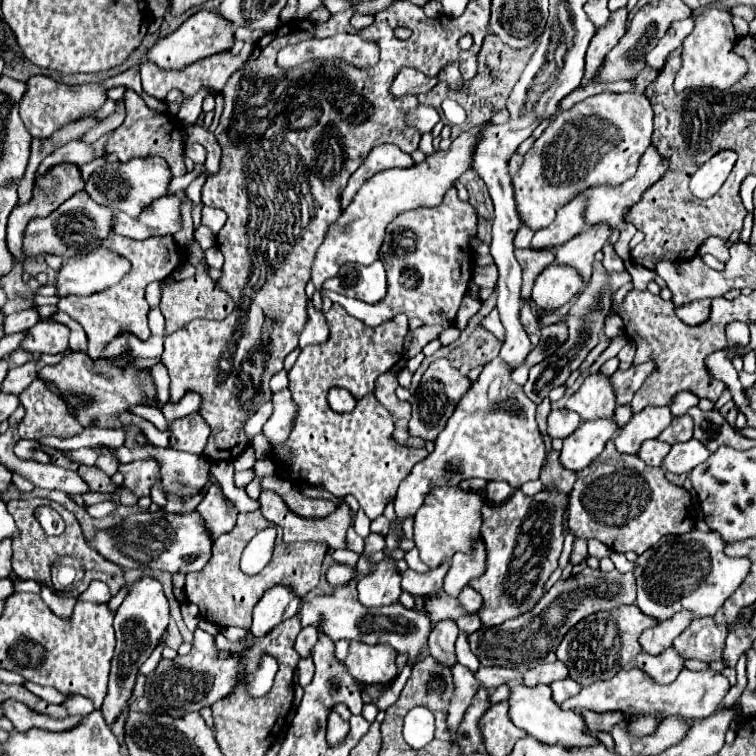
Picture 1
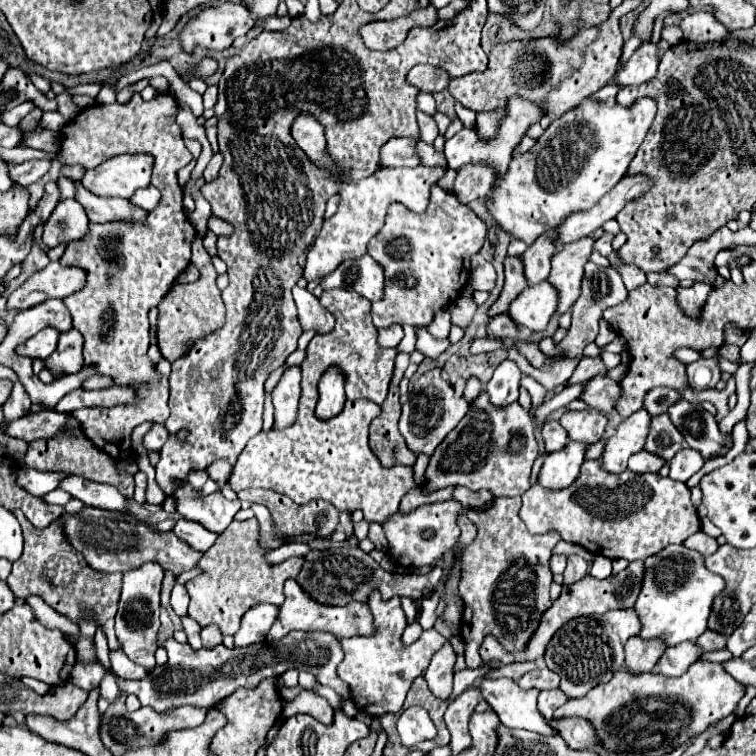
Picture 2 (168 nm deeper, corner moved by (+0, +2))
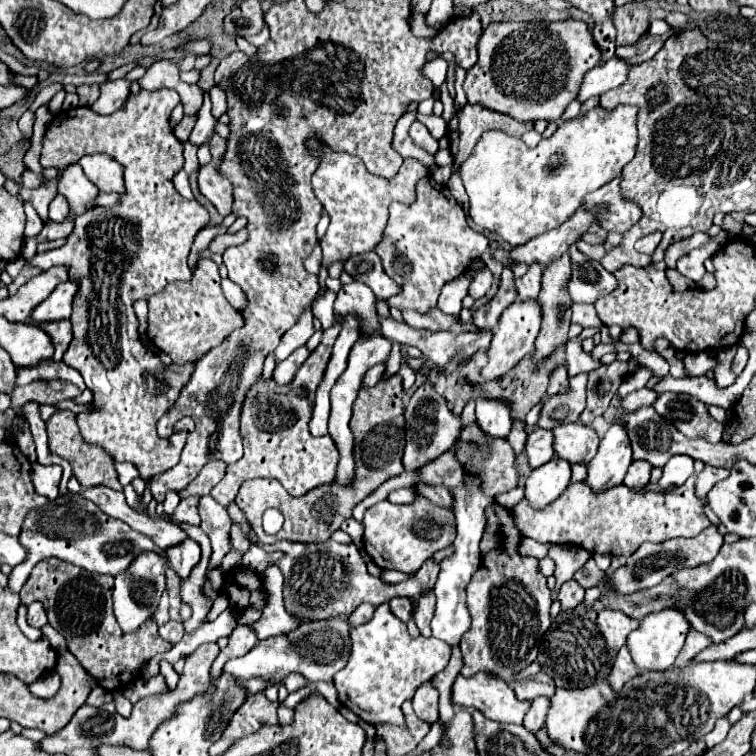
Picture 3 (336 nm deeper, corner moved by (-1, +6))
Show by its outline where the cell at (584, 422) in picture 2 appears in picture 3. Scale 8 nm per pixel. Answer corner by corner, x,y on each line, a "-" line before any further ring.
564,424
552,430
554,456
568,460
570,464
586,464
594,458
598,448
598,434
582,424

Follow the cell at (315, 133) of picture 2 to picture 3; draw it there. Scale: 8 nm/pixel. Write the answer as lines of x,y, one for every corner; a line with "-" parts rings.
322,150
320,158
322,158
320,166
312,176
312,190
330,216
328,230
320,240
322,250
324,250
322,264
326,264
326,266
330,266
338,260
346,260
352,254
374,250
374,246
384,236
390,202
392,200
412,202
418,180
428,176
428,168
414,158
404,160
402,168
398,170
398,174
392,180
384,180
384,178
368,174
368,170
360,162
360,158
346,154
346,152

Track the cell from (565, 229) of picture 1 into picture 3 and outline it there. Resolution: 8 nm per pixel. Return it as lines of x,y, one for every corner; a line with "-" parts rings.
532,264
528,268
528,272
520,280
516,280
518,300
536,298
538,292
540,292
540,278
542,278
542,266
540,264

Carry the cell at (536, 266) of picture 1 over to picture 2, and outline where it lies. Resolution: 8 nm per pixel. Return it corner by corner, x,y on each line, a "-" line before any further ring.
519,256
505,258
505,286
497,302
489,308
489,316
497,316
509,310
511,302
527,288
527,278
523,278
523,260

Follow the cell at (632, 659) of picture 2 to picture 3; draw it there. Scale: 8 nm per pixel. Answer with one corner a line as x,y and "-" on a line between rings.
624,646
618,656
616,656
616,662
612,666
612,672
608,676
608,684
612,686
612,690
620,690
628,680
632,680
636,676
636,666
628,654
628,648

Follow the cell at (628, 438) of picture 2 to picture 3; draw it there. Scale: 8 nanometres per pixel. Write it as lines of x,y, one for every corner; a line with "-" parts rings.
612,424
606,436
600,440
598,452
592,462
586,464
586,482
592,490
608,490
622,484
628,466
632,464
632,448
622,424

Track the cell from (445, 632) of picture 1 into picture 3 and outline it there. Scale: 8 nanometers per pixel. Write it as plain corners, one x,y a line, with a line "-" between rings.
424,682
416,690
416,694
412,698
412,706
420,720
434,724
438,720
438,690
432,688
430,682

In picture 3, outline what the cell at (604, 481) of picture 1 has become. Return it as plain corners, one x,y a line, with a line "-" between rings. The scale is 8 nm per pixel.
692,474
684,486
680,488
668,488
668,490
654,490
654,486
646,486
640,492
632,492
628,490
624,484
598,492
594,494
586,482
578,482
568,486
568,490
564,490
564,494
560,494
560,498
556,498
550,506
546,506
544,510
532,510
528,506
526,500
522,500
514,510
514,522
516,528
520,530
520,534
524,534
526,538
534,538
538,542
550,542
550,544
562,544
562,542
572,542
576,546
582,546
590,552
606,552
606,554
616,554
616,556
630,556
632,552
636,552
640,548
642,542
664,542
670,538
692,538
696,534
700,534
710,522
704,514
704,504
708,504
708,500
702,500
694,494
696,488
696,474

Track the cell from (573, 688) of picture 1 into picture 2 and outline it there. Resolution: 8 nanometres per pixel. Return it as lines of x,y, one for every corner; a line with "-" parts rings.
555,688
555,690
545,690
539,694
539,710
543,716
547,716
547,720
551,720
553,710
559,708
563,702
567,702
569,698
563,694
563,690

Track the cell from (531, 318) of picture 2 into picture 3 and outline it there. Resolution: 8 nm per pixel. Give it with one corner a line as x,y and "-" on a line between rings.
536,300
510,304
500,316
500,322
496,324
496,330
492,334
492,342
488,348
488,364
480,370
480,374
486,380
506,376
524,356
534,352
534,340
538,336
538,330
540,330
540,306
536,304

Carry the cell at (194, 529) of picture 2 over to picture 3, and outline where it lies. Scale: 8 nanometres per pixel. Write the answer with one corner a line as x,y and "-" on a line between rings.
188,538
182,544
168,548
166,558
170,562
170,568
184,580
190,576
192,568
200,562
200,546
192,538

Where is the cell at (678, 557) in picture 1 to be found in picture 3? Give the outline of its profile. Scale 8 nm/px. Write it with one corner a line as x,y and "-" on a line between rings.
662,610
658,614
648,614
644,620
640,620
638,630
634,630
626,642
636,668
640,672
646,672
646,670
664,672
668,668
672,668
688,630
690,630
690,624
680,610

